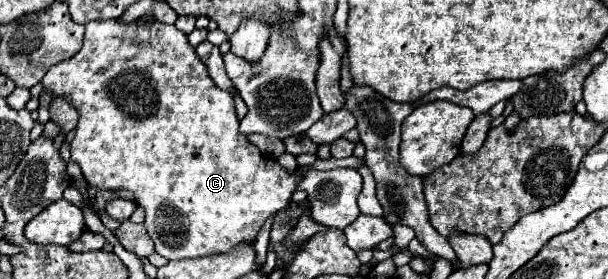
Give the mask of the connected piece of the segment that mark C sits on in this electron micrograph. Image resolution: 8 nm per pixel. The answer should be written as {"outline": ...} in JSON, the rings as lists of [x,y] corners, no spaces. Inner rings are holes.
{"outline":[[[89,21],[85,25],[85,37],[83,47],[79,53],[75,53],[71,59],[57,63],[47,71],[47,75],[41,81],[43,91],[51,91],[53,97],[63,97],[67,103],[79,113],[79,123],[75,127],[75,137],[71,141],[71,159],[81,167],[87,183],[95,189],[111,189],[111,191],[131,191],[135,195],[135,205],[145,211],[145,229],[149,237],[155,243],[155,251],[167,259],[187,259],[187,257],[201,257],[211,253],[225,253],[231,251],[235,245],[243,241],[253,241],[261,229],[261,225],[267,221],[267,217],[273,211],[285,209],[285,205],[291,201],[291,195],[301,181],[301,175],[293,175],[285,171],[281,165],[267,165],[261,151],[249,143],[247,137],[241,137],[237,125],[237,111],[233,103],[233,95],[225,89],[219,89],[209,73],[203,61],[199,61],[199,55],[195,53],[195,47],[187,41],[187,35],[179,31],[175,25],[167,25],[161,21]]]}

